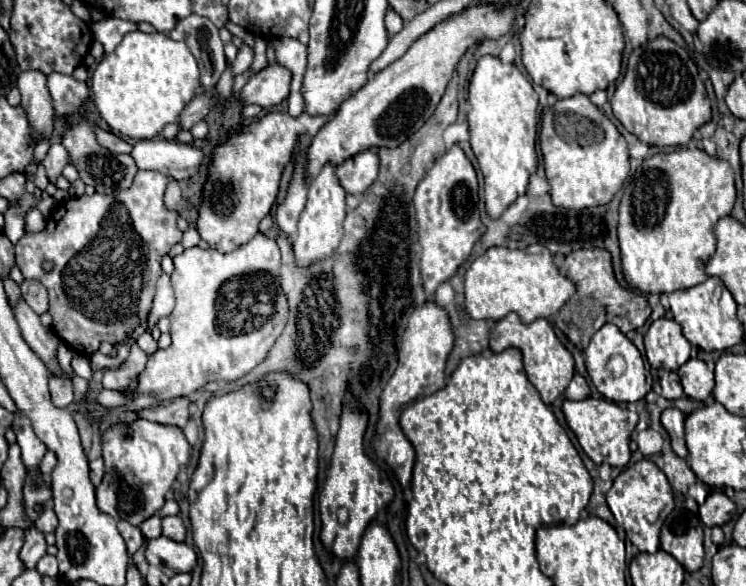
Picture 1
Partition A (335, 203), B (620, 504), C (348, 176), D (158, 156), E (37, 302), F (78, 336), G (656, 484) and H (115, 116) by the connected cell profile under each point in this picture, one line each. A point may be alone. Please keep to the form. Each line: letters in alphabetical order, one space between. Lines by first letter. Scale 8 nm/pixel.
A
B G
C
D
E
F
H

